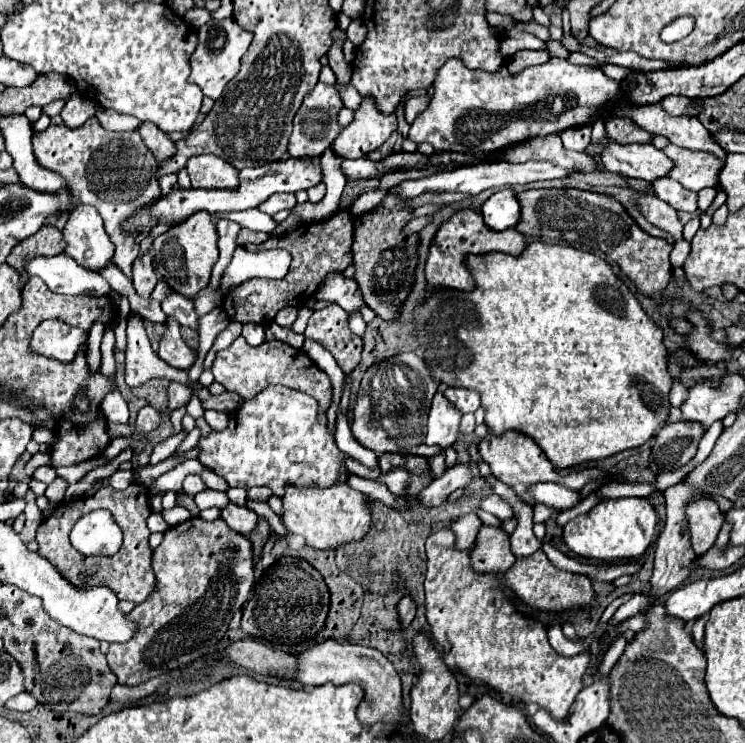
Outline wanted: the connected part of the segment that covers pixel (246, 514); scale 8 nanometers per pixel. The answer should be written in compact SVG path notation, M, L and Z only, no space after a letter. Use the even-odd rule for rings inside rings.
M229 502L225 508L221 508L221 520L225 520L231 530L247 536L257 524L257 514L245 506L237 506Z

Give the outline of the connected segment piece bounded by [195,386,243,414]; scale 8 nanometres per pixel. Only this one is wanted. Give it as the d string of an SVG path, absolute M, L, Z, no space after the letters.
M197 386L195 390L199 392L203 408L223 410L223 412L229 412L229 414L231 414L231 410L237 410L237 406L241 406L241 400L243 400L237 392L223 392L219 396L211 396L209 390L203 388L203 386Z

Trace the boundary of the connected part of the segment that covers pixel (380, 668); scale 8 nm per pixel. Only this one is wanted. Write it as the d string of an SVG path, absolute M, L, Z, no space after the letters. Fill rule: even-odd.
M325 640L317 646L311 646L297 656L297 672L291 680L297 680L305 686L323 686L331 682L336 686L346 684L346 682L357 682L365 688L365 702L359 708L359 720L365 724L373 722L395 722L403 724L403 704L401 704L401 680L395 668L379 650L369 650L365 646L349 644L349 642L335 642L335 640Z

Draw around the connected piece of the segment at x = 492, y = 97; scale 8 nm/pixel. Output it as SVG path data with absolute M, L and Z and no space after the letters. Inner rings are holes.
M451 58L437 72L433 90L433 100L411 124L409 138L417 144L429 142L437 152L495 152L505 148L509 142L521 142L521 138L531 138L533 134L555 134L571 126L617 116L629 118L651 134L665 136L677 146L707 150L717 158L727 158L725 150L713 142L699 118L671 116L661 108L661 104L631 104L623 100L621 82L605 78L599 68L573 66L563 58L551 58L547 64L525 68L517 76L511 76L505 66L497 74L469 70Z

